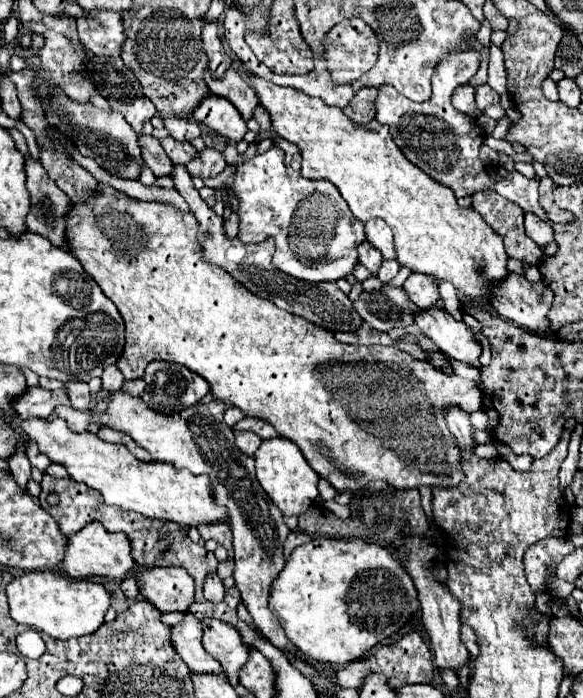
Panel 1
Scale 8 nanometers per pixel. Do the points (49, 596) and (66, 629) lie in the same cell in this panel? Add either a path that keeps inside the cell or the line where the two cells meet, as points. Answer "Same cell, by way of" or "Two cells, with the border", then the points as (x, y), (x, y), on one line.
Same cell, by way of (60, 613)

